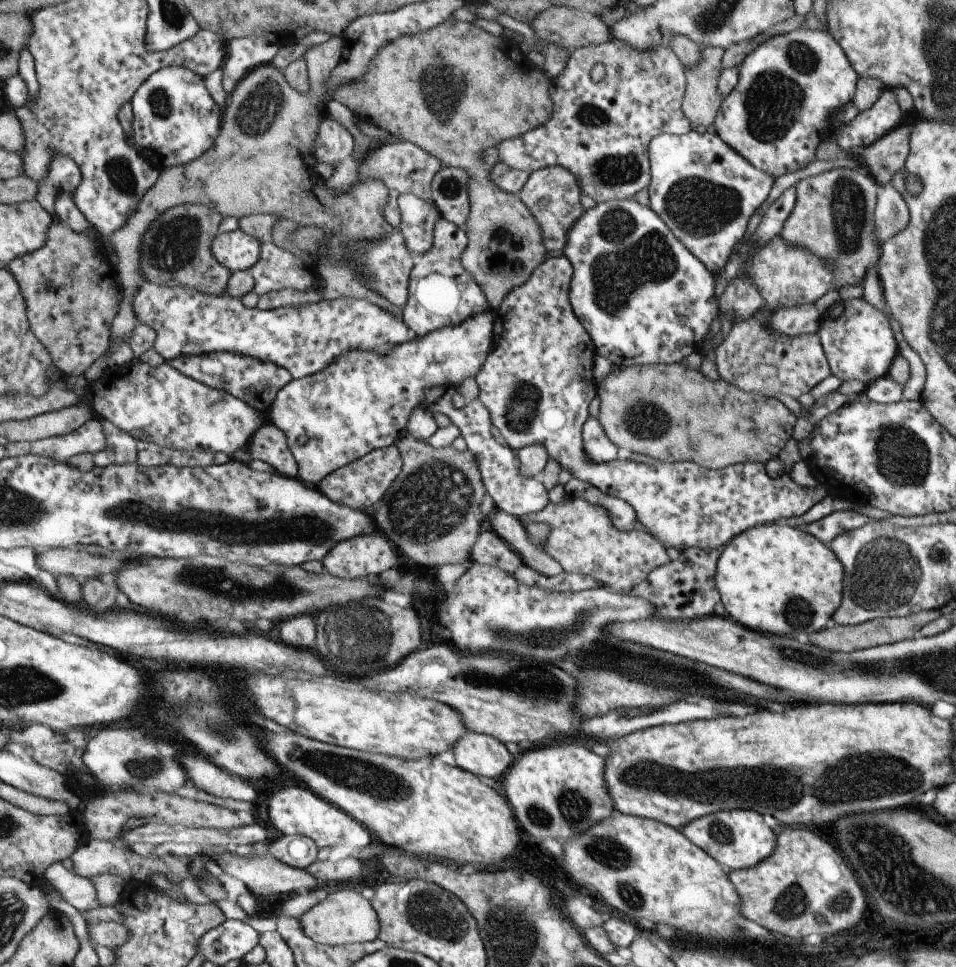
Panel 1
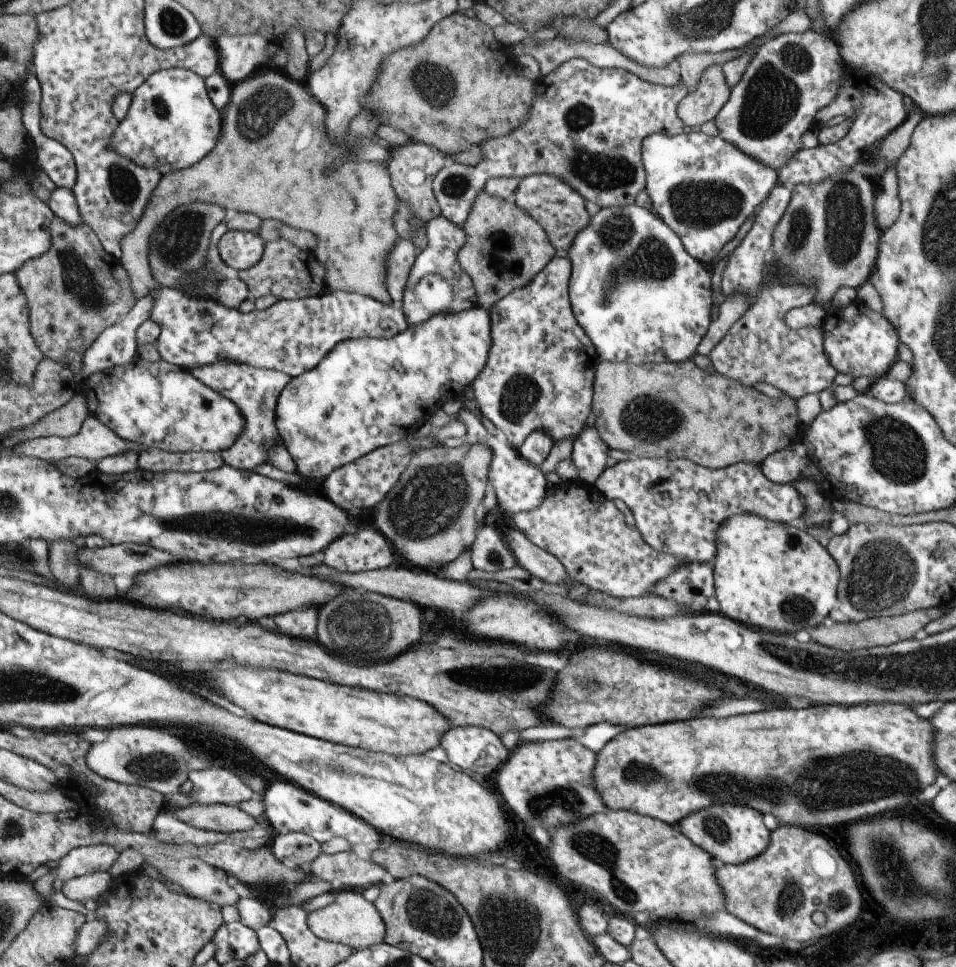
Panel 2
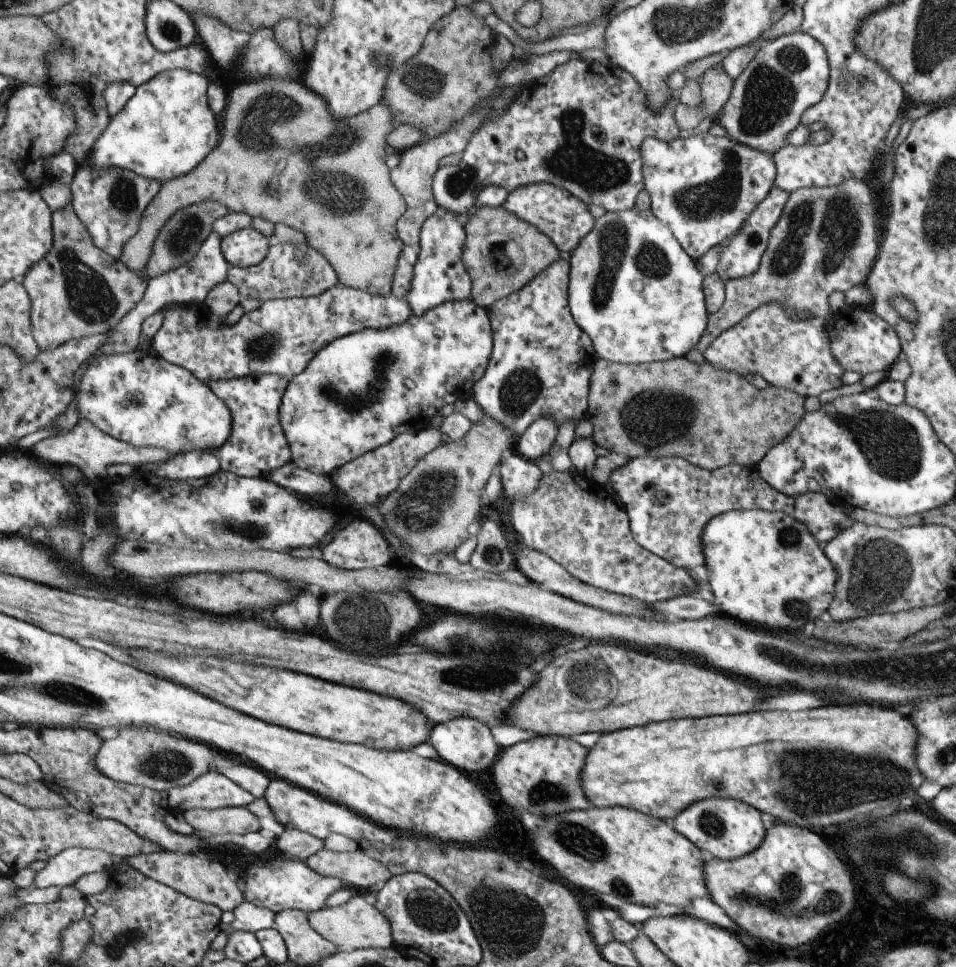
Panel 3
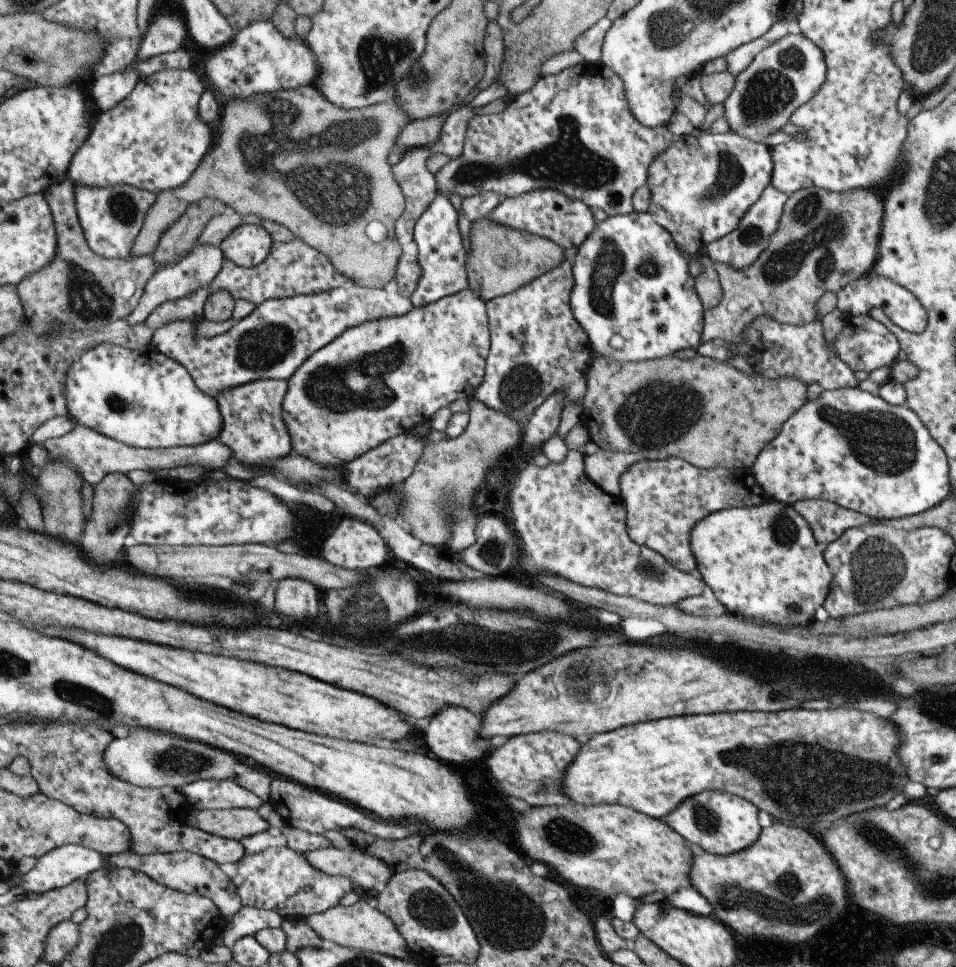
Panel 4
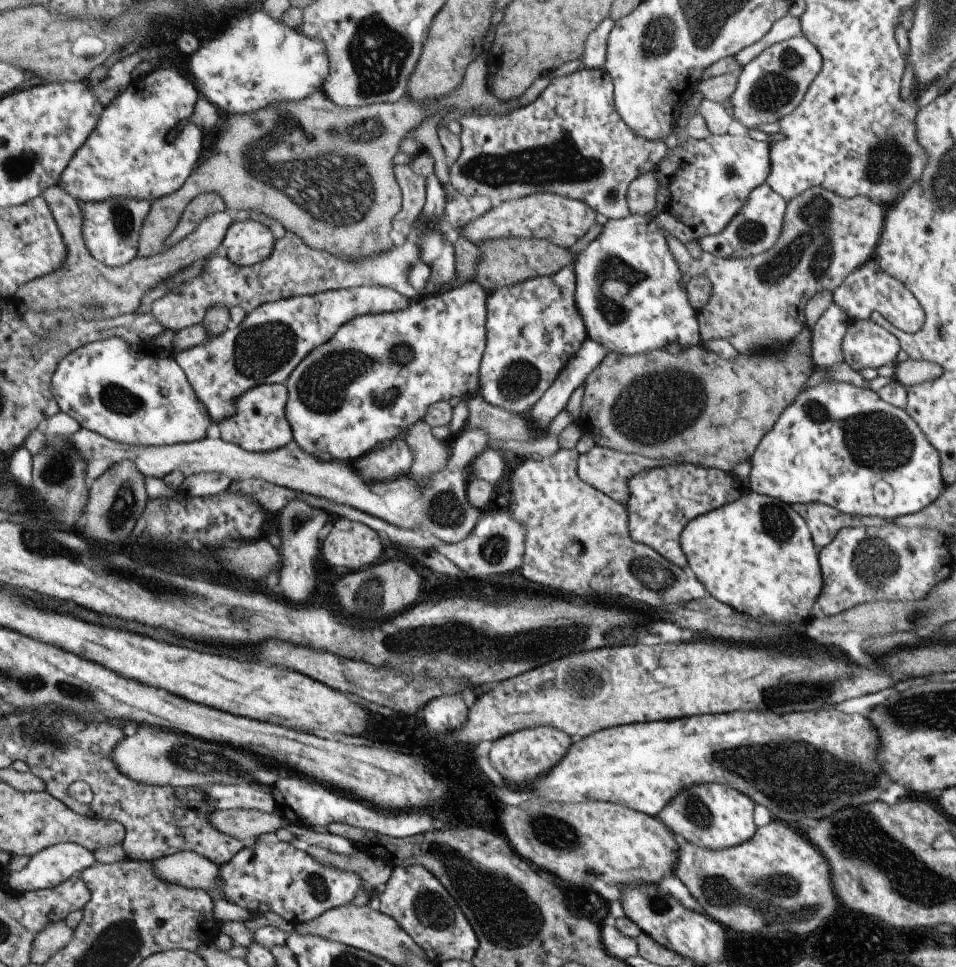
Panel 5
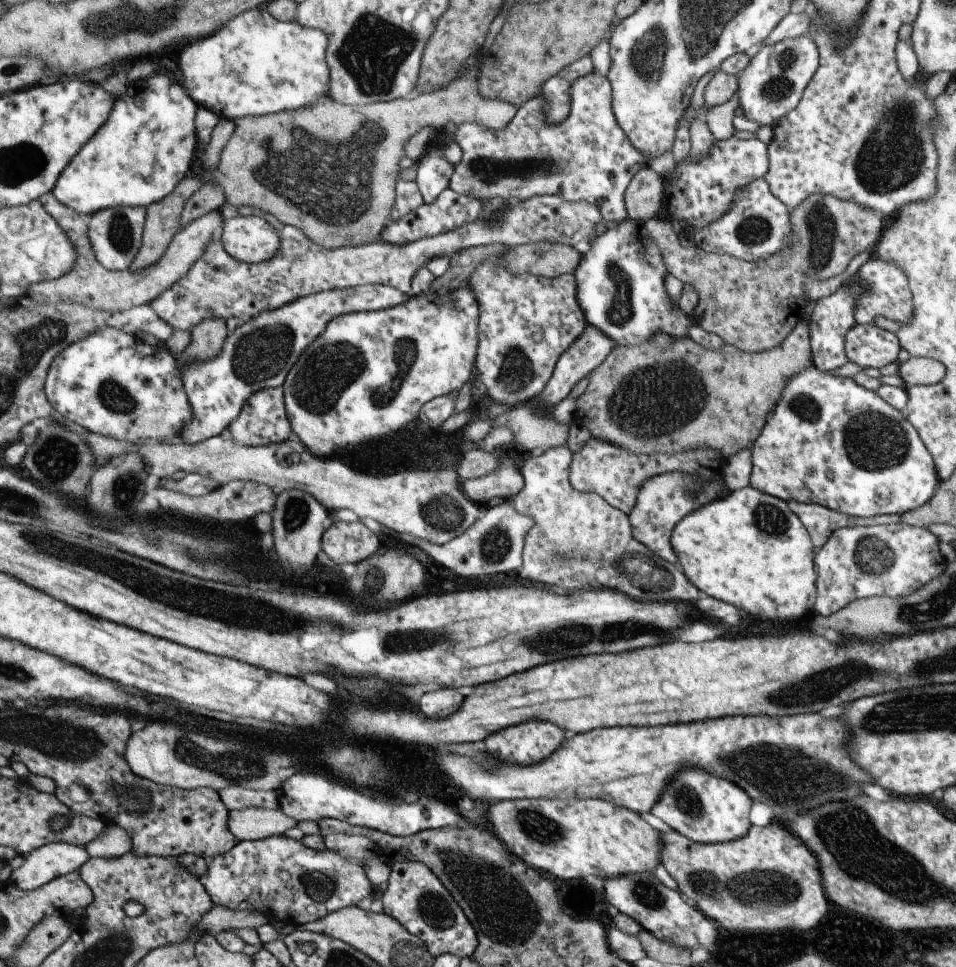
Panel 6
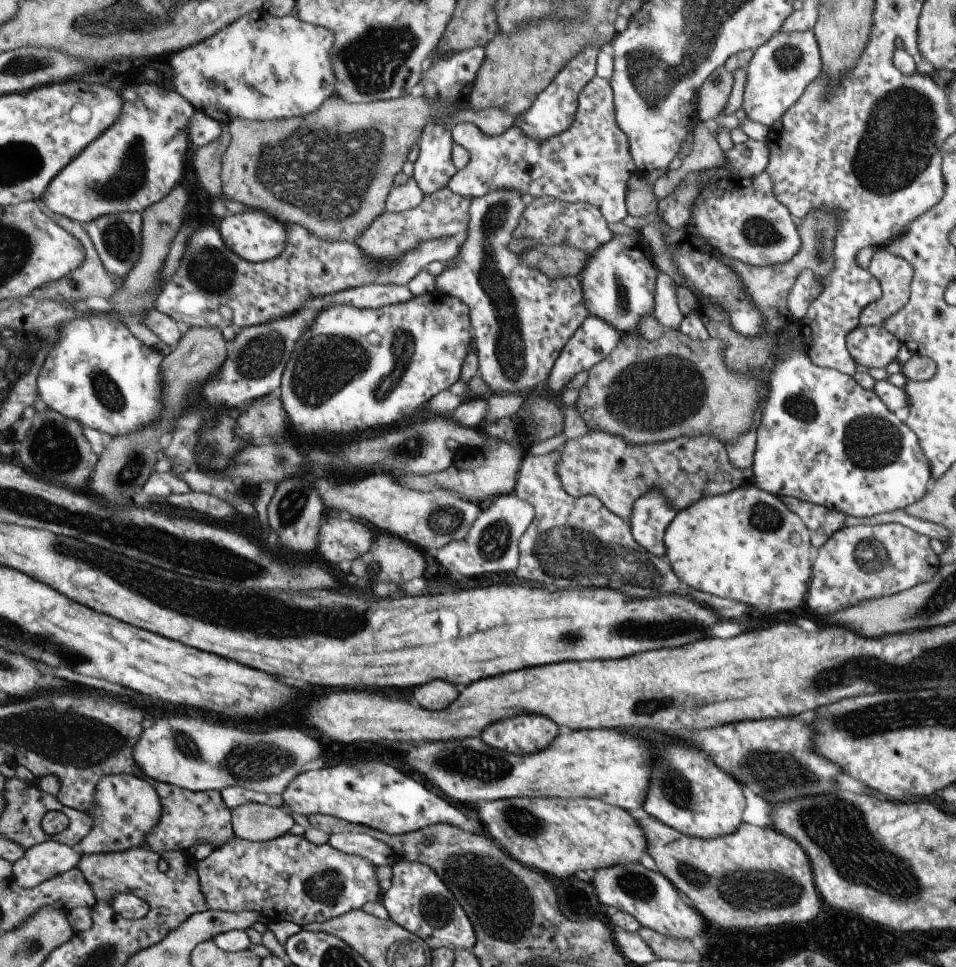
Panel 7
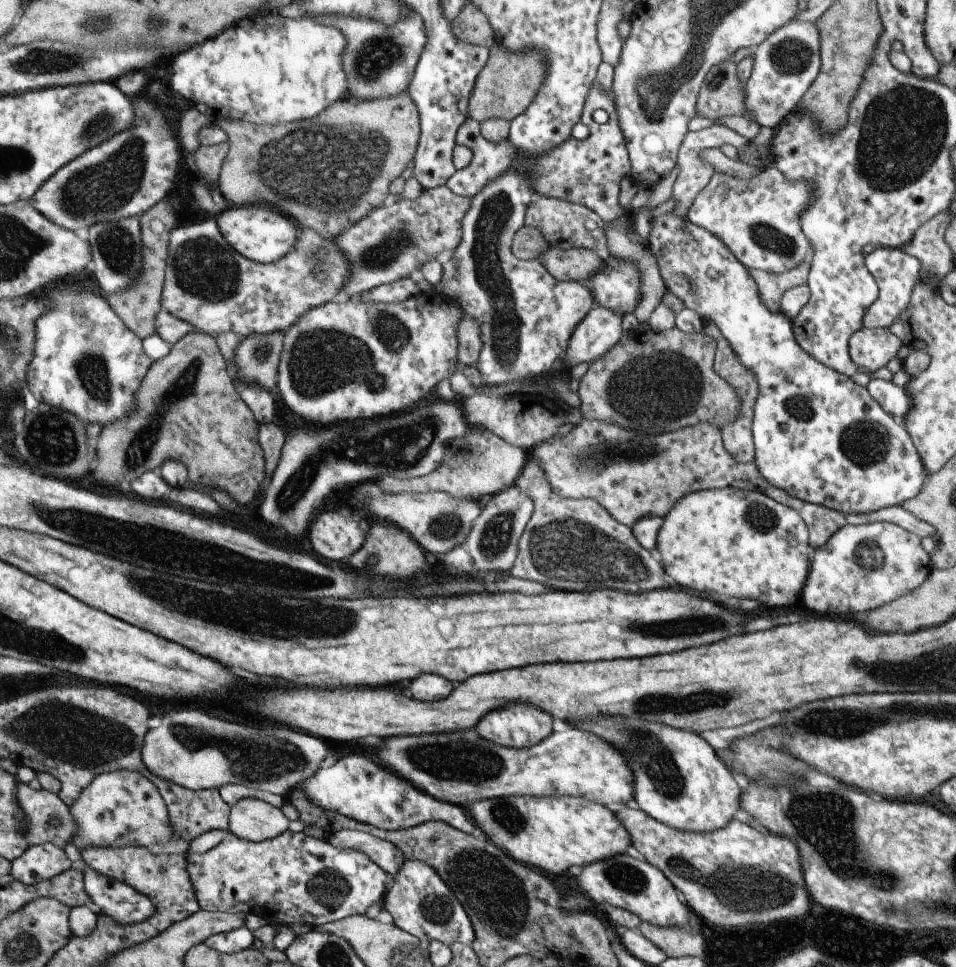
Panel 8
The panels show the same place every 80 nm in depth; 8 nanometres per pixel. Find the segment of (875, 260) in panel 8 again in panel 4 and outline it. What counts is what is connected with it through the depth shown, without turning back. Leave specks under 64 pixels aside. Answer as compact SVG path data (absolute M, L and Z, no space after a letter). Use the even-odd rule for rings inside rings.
M868 272L863 274L863 276L859 276L859 278L855 278L853 282L849 282L843 288L839 288L836 296L836 309L843 315L865 316L871 308L878 308L884 316L891 320L891 324L895 324L897 328L905 332L919 333L925 328L925 310L923 310L917 298L911 292L907 292L905 288L898 286L895 282L891 282L891 280L887 280L887 278L873 276L873 274Z

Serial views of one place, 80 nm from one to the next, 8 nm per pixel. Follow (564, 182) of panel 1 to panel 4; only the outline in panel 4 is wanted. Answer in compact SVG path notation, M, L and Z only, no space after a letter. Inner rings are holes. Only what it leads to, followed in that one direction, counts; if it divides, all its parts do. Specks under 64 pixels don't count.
M551 189L530 190L521 196L505 198L487 214L487 220L509 226L525 234L545 238L557 244L557 247L563 251L578 248L593 231L593 216L589 208L583 202Z

